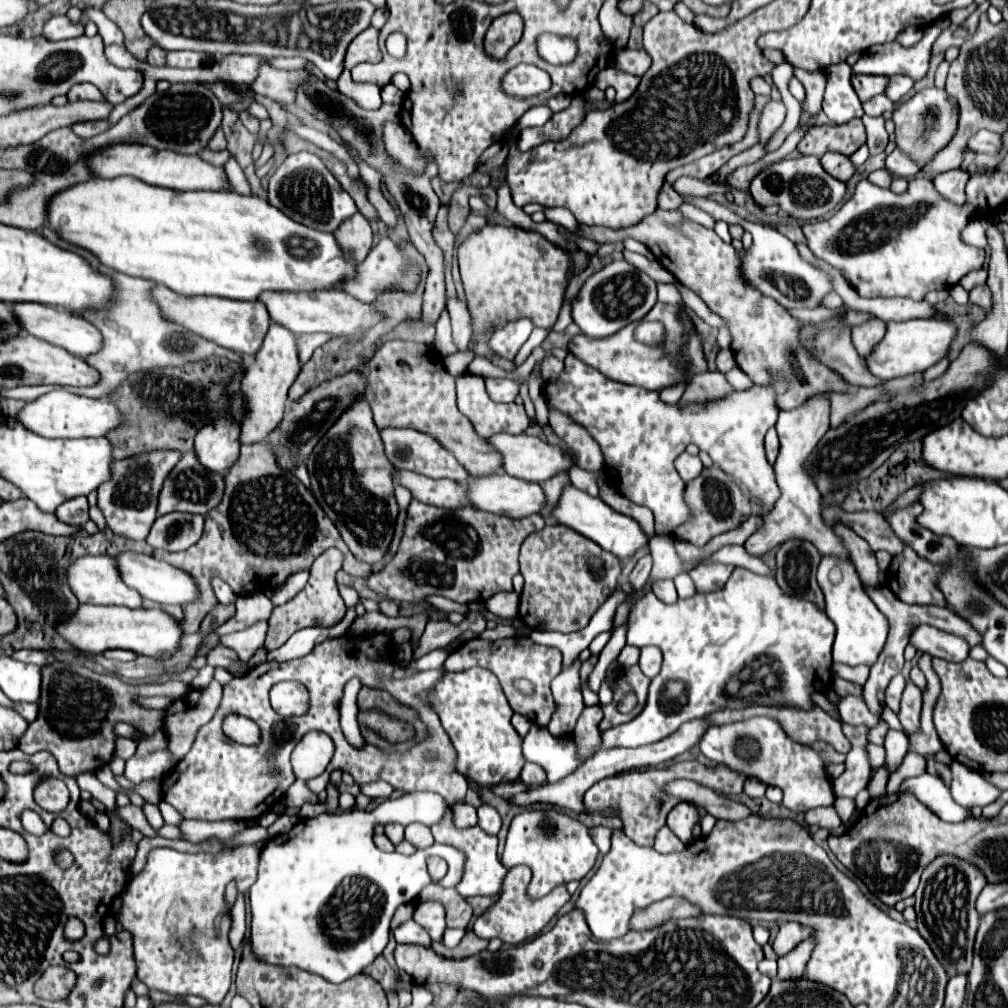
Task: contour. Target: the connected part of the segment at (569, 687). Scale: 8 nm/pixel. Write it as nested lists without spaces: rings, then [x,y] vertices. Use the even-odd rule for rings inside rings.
[[[576,660],[566,672],[560,672],[560,676],[554,678],[552,682],[552,696],[556,710],[552,714],[552,734],[570,734],[576,726],[578,716],[584,710],[582,694],[578,692],[578,670],[580,662]]]

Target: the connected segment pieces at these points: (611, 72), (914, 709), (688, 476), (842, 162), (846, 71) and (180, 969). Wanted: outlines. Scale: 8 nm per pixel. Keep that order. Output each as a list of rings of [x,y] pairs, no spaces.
[[[606,68],[596,76],[596,82],[606,82],[606,86],[612,86],[616,90],[616,102],[624,102],[634,94],[640,78],[616,68]]]
[[[906,682],[904,694],[900,698],[898,720],[902,724],[902,730],[908,736],[918,730],[918,724],[920,724],[920,708],[922,708],[922,690],[918,686],[914,686],[912,682]]]
[[[682,452],[678,458],[676,458],[676,470],[678,470],[678,474],[680,474],[680,478],[684,480],[684,482],[688,482],[688,480],[694,480],[700,472],[702,472],[702,462],[700,462],[700,458],[698,456],[692,456],[692,454],[688,454],[688,452]]]
[[[826,152],[820,158],[820,164],[830,176],[834,176],[834,178],[838,178],[842,182],[848,182],[852,178],[852,174],[856,172],[856,168],[850,162],[850,158],[842,156],[842,154],[836,154],[836,152]]]
[[[842,62],[842,64],[825,68],[824,71],[828,75],[828,86],[826,86],[824,104],[822,104],[824,114],[836,124],[861,118],[864,110],[854,92],[854,86],[850,84],[852,68],[846,62]]]
[[[240,844],[226,848],[220,854],[184,854],[172,848],[154,848],[148,854],[146,866],[136,874],[122,892],[122,912],[118,920],[134,936],[134,962],[136,976],[148,988],[156,988],[168,994],[194,994],[208,1004],[220,1004],[230,988],[230,972],[234,952],[228,942],[232,926],[230,906],[226,904],[226,884],[236,882],[238,894],[246,894],[256,880],[260,850],[256,844]]]

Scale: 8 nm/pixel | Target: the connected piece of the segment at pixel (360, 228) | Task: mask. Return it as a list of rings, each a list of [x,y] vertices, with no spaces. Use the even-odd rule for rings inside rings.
[[[360,212],[346,218],[340,224],[340,228],[334,232],[334,236],[338,244],[360,262],[368,256],[372,248],[372,228],[370,228],[370,222]]]

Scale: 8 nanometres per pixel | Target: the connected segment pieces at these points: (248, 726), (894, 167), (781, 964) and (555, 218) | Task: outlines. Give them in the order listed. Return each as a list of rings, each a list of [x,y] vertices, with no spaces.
[[[230,714],[224,720],[224,734],[228,738],[232,738],[238,744],[246,744],[246,746],[258,746],[262,742],[262,732],[260,726],[246,718],[246,716],[238,716],[238,714]]]
[[[896,148],[892,154],[886,156],[886,170],[890,174],[896,174],[896,176],[902,176],[902,178],[912,178],[920,172],[920,166]]]
[[[808,938],[802,940],[802,944],[798,944],[794,950],[790,950],[786,956],[778,958],[778,978],[782,980],[790,980],[790,978],[800,978],[804,974],[806,962],[814,950],[816,940]]]
[[[546,208],[546,218],[550,220],[550,222],[556,222],[556,224],[562,224],[566,230],[572,230],[572,232],[576,232],[578,230],[578,222],[576,222],[576,218],[572,216],[572,212],[570,210],[564,210],[564,208]]]

